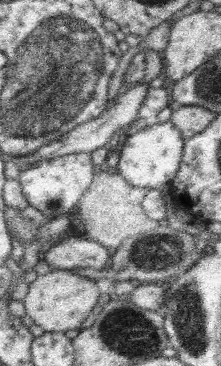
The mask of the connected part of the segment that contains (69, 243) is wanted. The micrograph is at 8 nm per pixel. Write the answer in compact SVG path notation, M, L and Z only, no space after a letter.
M69 236L46 251L46 261L57 270L71 270L78 267L106 269L112 261L112 253L102 243Z

